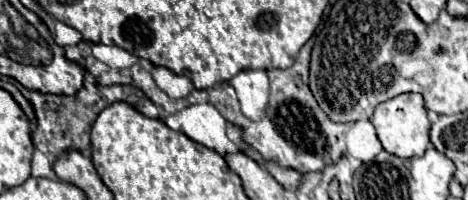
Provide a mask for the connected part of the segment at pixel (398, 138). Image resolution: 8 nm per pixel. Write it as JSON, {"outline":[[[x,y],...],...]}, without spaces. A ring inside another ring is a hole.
{"outline":[[[408,92],[408,94],[400,94],[396,98],[390,98],[382,104],[376,106],[374,116],[372,116],[372,124],[376,128],[376,134],[384,146],[386,152],[396,154],[400,158],[414,158],[414,156],[422,156],[430,144],[430,122],[428,122],[428,114],[424,108],[424,98],[420,94]]]}

